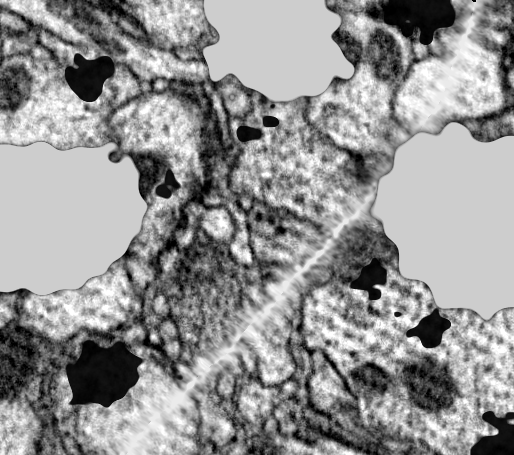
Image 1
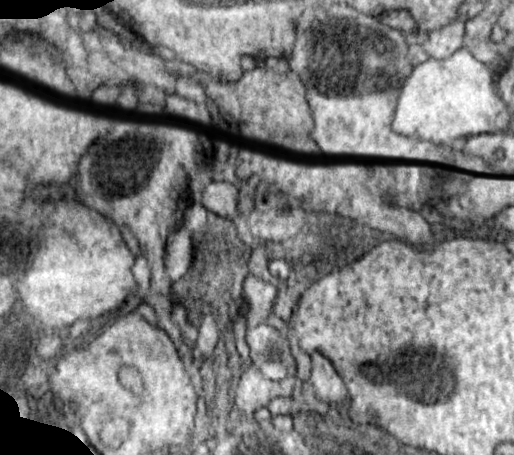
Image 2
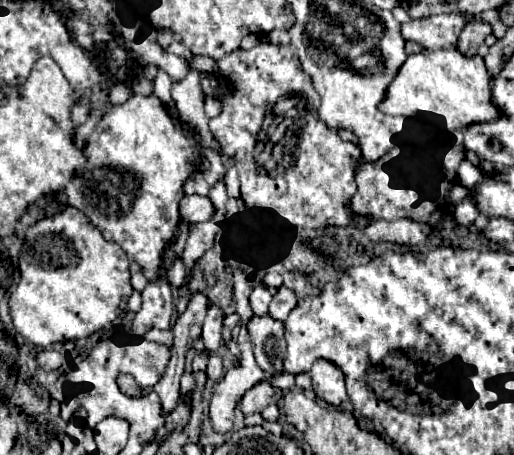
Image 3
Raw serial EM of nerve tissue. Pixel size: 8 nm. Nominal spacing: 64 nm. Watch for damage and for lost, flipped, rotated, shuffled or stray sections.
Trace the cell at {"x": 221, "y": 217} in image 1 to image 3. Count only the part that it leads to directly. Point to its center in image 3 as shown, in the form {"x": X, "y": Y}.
{"x": 195, "y": 209}

